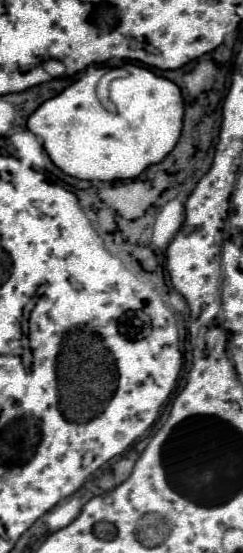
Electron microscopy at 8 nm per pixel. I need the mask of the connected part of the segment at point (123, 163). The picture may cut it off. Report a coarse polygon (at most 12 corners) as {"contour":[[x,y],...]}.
{"contour":[[90,66],[28,118],[62,172],[136,178],[176,146],[180,88]]}

